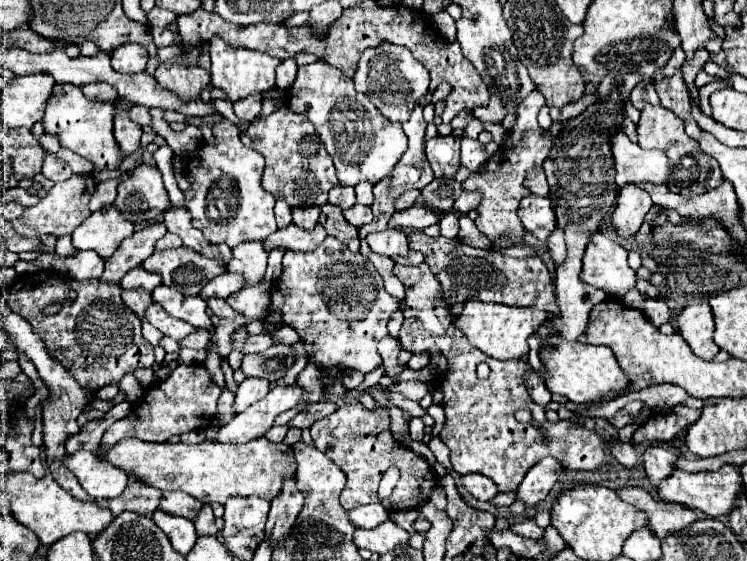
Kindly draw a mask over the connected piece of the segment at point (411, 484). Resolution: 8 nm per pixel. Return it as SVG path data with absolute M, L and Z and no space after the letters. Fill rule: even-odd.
M343 403L339 411L313 423L311 437L315 447L327 453L327 457L331 457L331 461L339 465L341 471L347 475L347 485L341 493L341 505L347 511L367 503L381 503L389 511L417 509L427 503L437 489L437 477L429 463L421 455L413 453L409 447L399 445L397 439L391 435L389 411L379 403L375 405L375 409L365 409L361 403ZM391 465L401 471L401 479L387 499L379 499L379 481Z

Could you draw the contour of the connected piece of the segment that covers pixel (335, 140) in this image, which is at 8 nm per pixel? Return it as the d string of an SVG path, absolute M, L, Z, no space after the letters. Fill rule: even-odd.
M317 61L299 67L297 79L287 93L287 107L305 115L315 125L315 131L325 143L343 185L355 187L361 181L381 181L407 151L407 135L403 133L401 123L385 119L367 95L355 91L353 79L347 79L337 67L329 67L329 63Z

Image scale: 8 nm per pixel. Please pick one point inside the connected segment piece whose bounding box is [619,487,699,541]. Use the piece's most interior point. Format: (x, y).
(665, 519)

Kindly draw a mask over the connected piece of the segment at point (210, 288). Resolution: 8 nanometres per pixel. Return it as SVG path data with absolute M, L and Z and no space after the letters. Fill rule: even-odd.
M223 273L223 275L217 275L215 279L211 279L211 283L207 283L199 297L201 299L209 299L209 297L221 297L221 299L227 299L231 293L237 293L243 289L243 277L241 275L229 275L229 273Z

